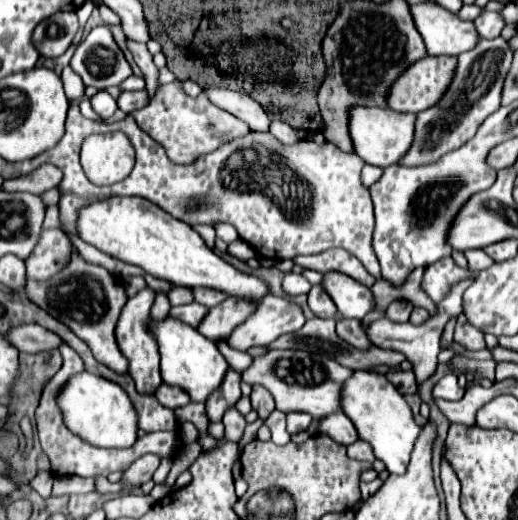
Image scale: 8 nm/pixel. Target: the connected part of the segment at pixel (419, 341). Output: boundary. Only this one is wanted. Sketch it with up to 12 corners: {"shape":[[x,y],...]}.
{"shape":[[459,281],[425,323],[381,317],[365,327],[381,349],[401,351],[417,381],[437,367],[439,339],[449,319],[463,313]]}

